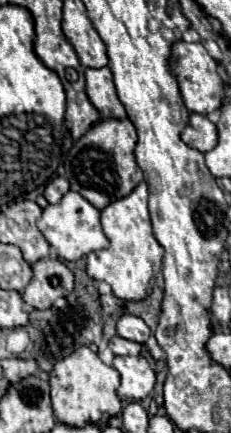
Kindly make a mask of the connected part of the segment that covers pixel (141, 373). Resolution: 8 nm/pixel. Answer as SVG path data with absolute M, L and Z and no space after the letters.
M142 355L114 357L112 365L120 373L120 385L118 385L120 397L140 401L152 393L156 375L154 375L150 363L146 361L146 357L142 357Z

